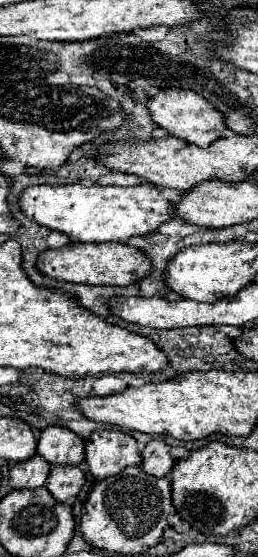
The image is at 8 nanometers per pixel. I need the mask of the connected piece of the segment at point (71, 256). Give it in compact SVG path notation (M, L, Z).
M105 242L105 244L67 244L57 250L45 250L37 258L37 270L53 280L81 282L81 284L107 284L107 286L127 286L147 276L151 270L149 258L127 244Z

